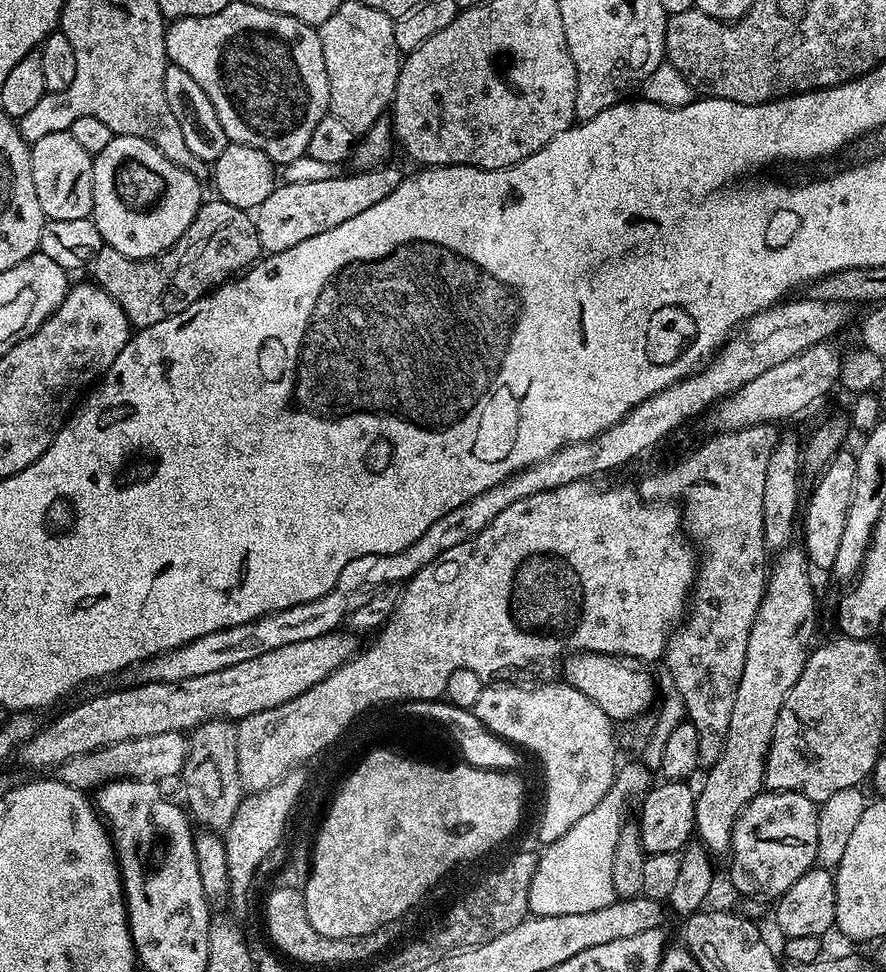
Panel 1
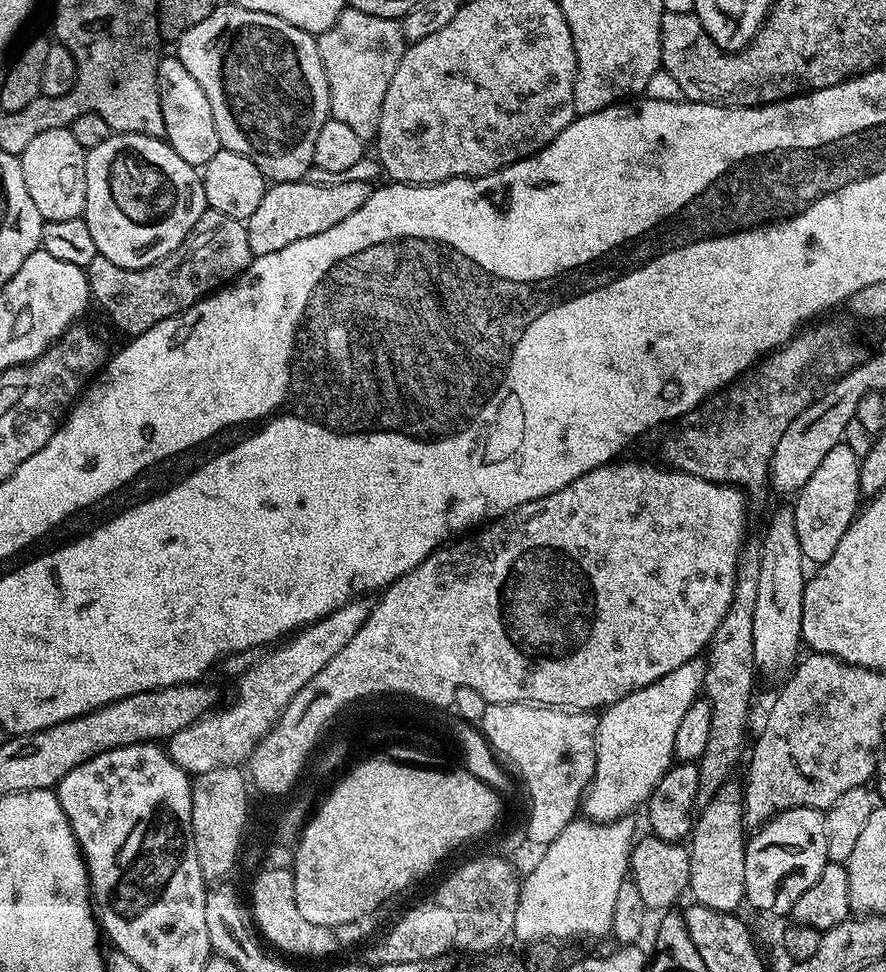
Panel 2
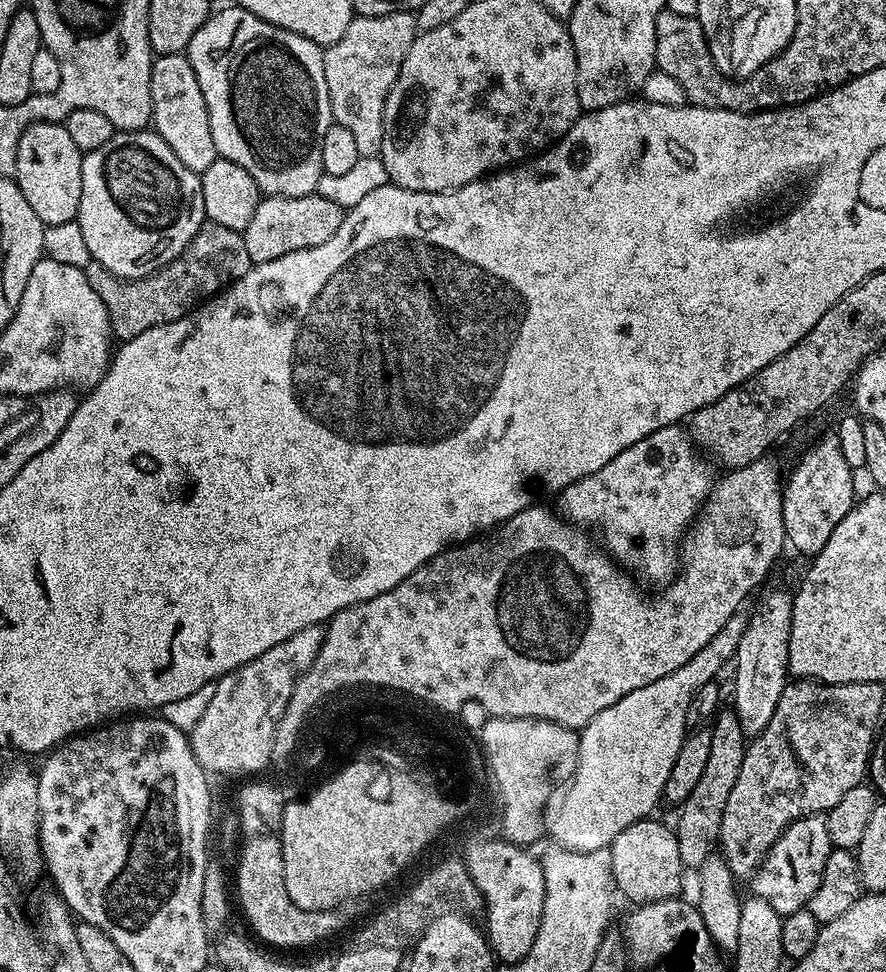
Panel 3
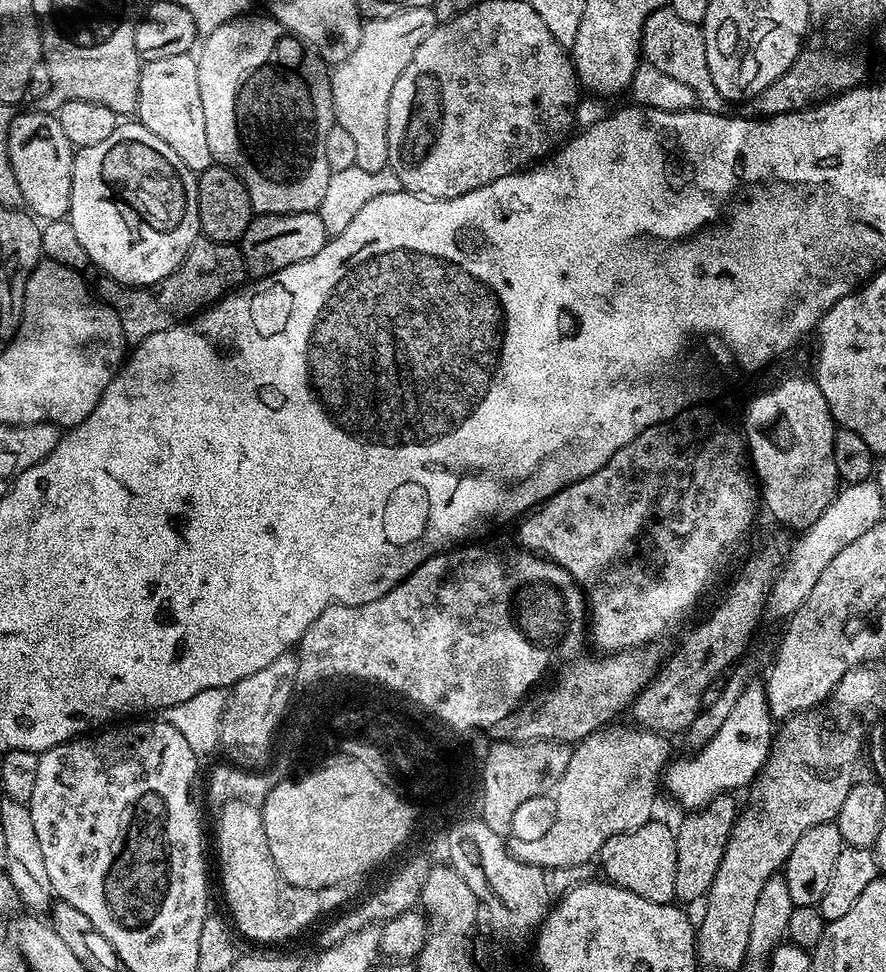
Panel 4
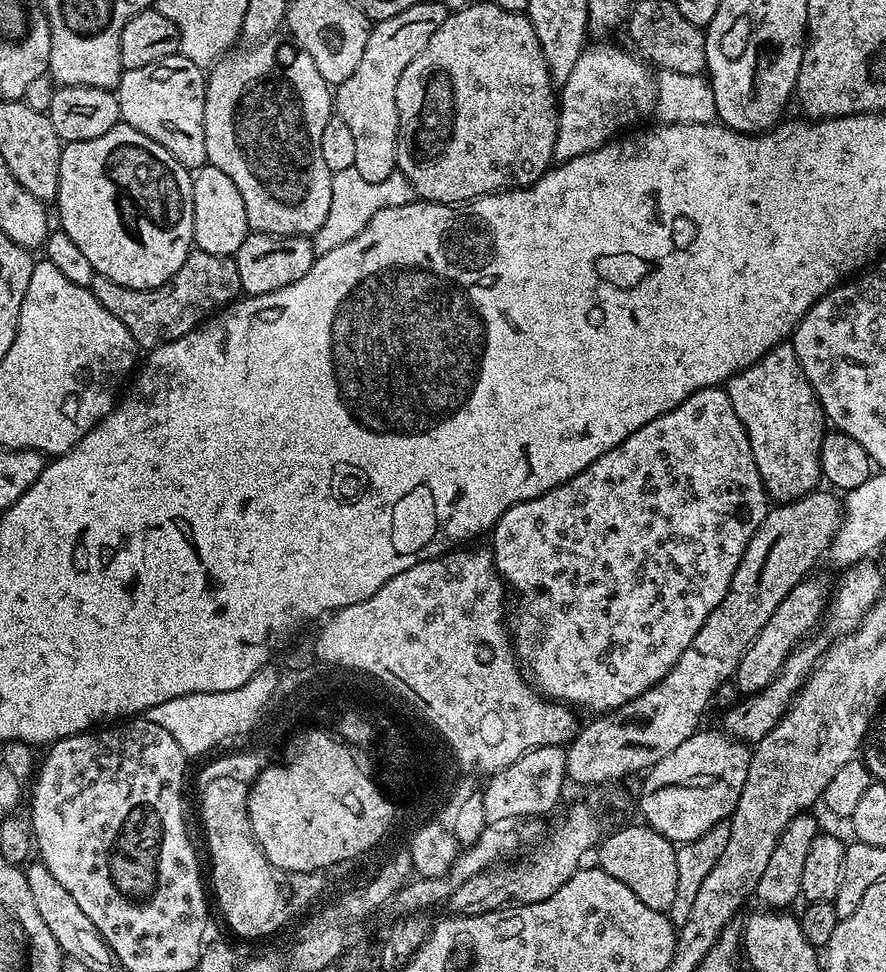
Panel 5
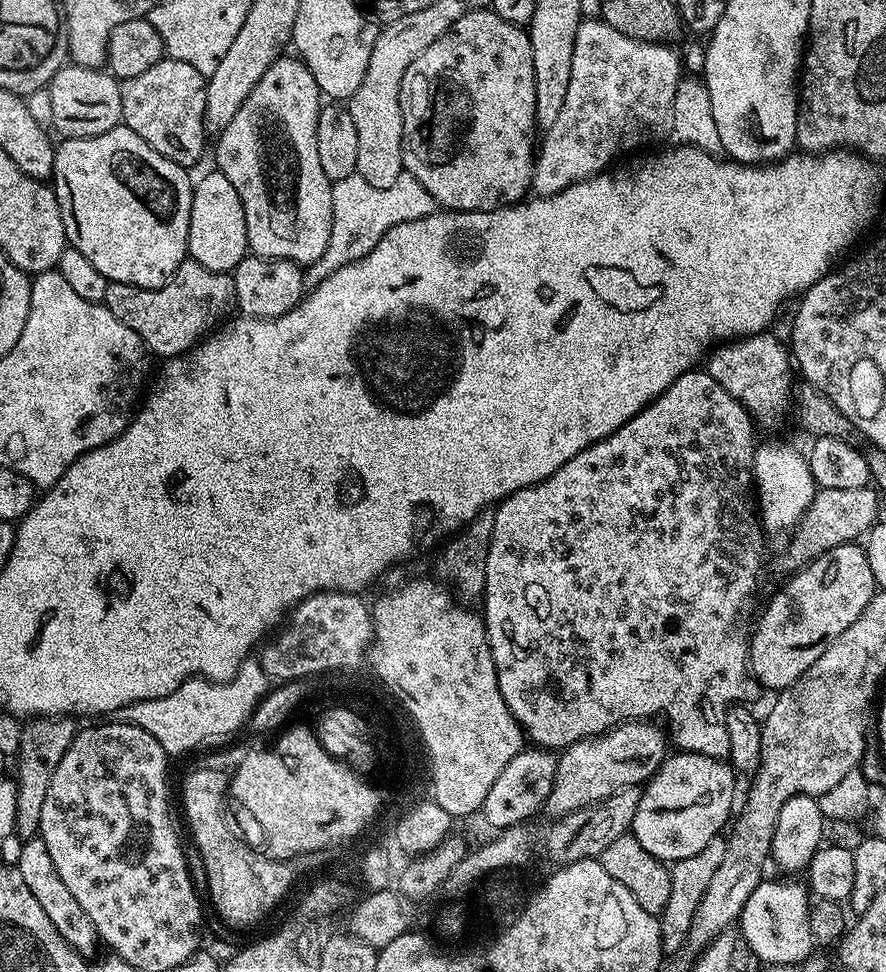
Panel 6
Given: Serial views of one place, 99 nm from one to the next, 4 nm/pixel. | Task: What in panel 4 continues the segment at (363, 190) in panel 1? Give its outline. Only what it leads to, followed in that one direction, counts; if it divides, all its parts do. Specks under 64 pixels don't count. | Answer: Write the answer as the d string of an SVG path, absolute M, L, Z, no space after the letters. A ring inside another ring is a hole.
M319 211L315 212L291 212L290 214L278 214L277 216L257 215L248 223L248 229L238 241L240 252L244 255L244 266L253 277L269 276L286 266L294 266L294 262L306 262L306 258L314 258L322 246L326 246L329 239L326 226L322 224Z

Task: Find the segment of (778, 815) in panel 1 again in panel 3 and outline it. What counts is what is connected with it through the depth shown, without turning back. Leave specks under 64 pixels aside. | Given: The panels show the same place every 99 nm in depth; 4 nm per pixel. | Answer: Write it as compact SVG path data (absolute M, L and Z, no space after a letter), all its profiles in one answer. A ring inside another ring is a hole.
M823 815L807 816L794 821L777 838L774 846L770 846L759 870L753 874L750 881L751 895L770 902L770 906L778 910L781 918L794 914L794 910L806 908L810 898L814 898L814 890L818 890L818 882L822 882L826 858L832 850Z

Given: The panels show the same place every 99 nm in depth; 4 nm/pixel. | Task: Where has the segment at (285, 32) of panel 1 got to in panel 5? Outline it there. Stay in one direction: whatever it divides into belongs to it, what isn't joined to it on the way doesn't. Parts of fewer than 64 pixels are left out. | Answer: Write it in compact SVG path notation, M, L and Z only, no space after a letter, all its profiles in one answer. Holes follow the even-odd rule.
M267 36L245 52L229 51L211 65L204 86L206 154L208 163L218 166L238 186L251 231L311 237L330 214L332 172L322 158L322 130L334 114L334 92L318 74L314 58L282 37Z

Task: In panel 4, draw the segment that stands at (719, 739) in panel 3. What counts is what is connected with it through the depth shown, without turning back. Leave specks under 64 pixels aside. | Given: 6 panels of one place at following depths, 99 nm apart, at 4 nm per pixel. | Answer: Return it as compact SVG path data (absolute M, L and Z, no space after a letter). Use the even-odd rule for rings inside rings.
M731 795L716 796L706 806L689 811L675 829L676 849L678 850L678 878L674 878L676 900L696 900L707 897L710 886L714 882L714 874L718 874L718 866L722 866L722 854L726 854L726 842L736 824L738 804L732 801Z

